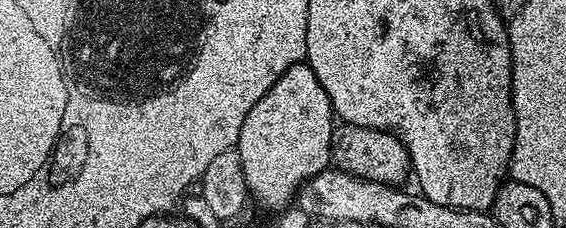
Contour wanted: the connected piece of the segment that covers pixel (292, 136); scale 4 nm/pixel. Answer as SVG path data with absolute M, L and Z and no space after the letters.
M306 61L293 64L293 68L285 71L277 84L249 108L249 116L245 116L245 124L241 124L237 149L250 197L264 202L273 212L290 207L299 187L332 165L331 138L336 125L337 115L313 68Z

